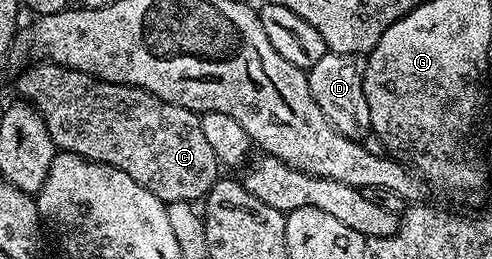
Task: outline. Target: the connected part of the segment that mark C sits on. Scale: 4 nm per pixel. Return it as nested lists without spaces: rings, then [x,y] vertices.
[[[36,61],[21,71],[24,72],[16,79],[16,91],[20,94],[17,96],[36,108],[60,151],[69,151],[83,159],[105,163],[122,169],[122,173],[130,173],[142,189],[150,189],[150,193],[166,205],[203,200],[217,179],[221,178],[222,164],[214,149],[210,149],[206,133],[202,133],[201,116],[197,112],[182,109],[182,105],[170,105],[170,101],[162,101],[162,97],[146,93],[146,89],[111,83],[57,63]]]

